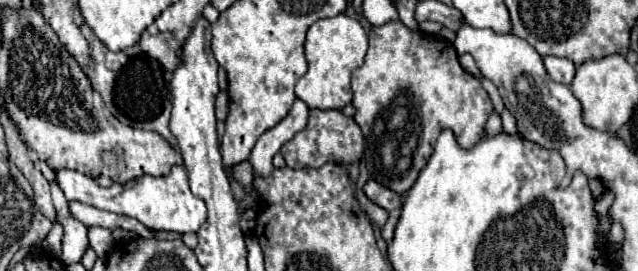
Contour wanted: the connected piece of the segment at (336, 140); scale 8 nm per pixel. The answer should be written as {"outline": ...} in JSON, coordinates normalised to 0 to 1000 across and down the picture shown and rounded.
{"outline":[[[489,402],[480,476],[473,476],[451,528],[445,528],[439,565],[448,587],[448,609],[458,624],[476,624],[476,616],[498,624],[508,601],[552,609],[555,594],[564,594],[571,572],[571,506],[561,454],[552,432],[542,432],[536,410],[498,402],[498,424],[495,424],[495,402]]]}

